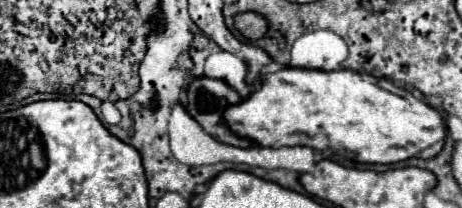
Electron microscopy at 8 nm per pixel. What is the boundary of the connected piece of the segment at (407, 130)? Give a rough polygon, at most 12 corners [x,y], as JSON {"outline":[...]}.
{"outline":[[283,67],[223,121],[263,147],[431,159],[445,115],[389,79]]}

